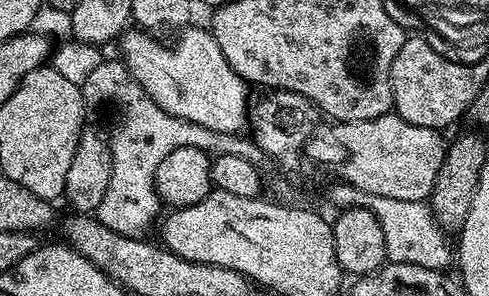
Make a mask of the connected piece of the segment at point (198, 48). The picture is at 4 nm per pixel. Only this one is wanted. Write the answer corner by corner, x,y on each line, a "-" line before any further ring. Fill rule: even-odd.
130,28
119,38
120,60
163,111
195,123
201,131
237,133
248,123
249,113
251,117
250,86
227,63
212,32
193,28
186,28
174,45
156,41
152,32

